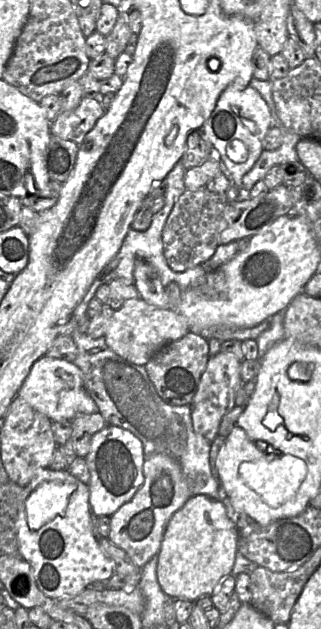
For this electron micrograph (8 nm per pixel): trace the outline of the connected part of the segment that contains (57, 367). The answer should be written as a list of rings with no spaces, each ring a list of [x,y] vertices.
[[[43,356],[37,360],[20,387],[17,396],[53,421],[72,421],[80,414],[99,412],[85,389],[83,372],[73,362]]]

